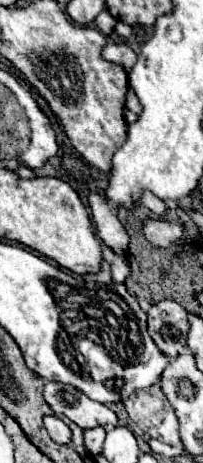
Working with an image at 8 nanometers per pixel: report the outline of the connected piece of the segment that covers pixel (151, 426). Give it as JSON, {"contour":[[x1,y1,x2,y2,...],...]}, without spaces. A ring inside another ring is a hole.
{"contour":[[158,385,132,393,124,405,126,405,130,419,144,433,148,433,150,437,156,437,172,447,180,445,178,417,174,415,174,409,170,409,170,403,166,401,166,397]]}

